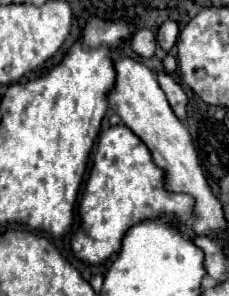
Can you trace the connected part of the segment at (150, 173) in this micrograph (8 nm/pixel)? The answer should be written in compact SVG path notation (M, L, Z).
M118 124L102 132L84 194L78 204L80 224L70 242L74 256L82 262L102 266L120 250L122 238L132 226L144 220L156 220L162 214L174 218L178 228L186 226L192 218L194 200L190 194L172 194L164 190L162 178L164 172L152 162L150 150L128 126Z

